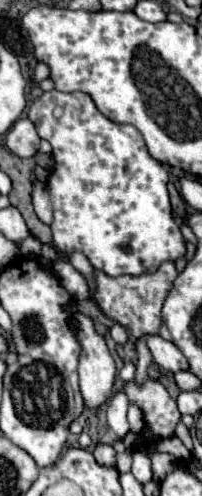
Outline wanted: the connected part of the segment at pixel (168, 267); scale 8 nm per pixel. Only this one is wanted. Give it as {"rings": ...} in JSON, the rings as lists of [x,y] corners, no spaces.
{"rings":[[[163,262],[155,272],[145,272],[139,276],[107,276],[101,270],[95,270],[95,294],[93,300],[99,304],[99,308],[113,318],[115,322],[119,322],[134,340],[137,350],[137,366],[135,373],[135,384],[143,384],[147,380],[147,368],[153,362],[151,353],[146,346],[143,336],[145,334],[159,334],[159,326],[161,326],[161,306],[163,300],[167,298],[167,292],[171,290],[171,284],[177,276],[175,270],[175,262]]]}

